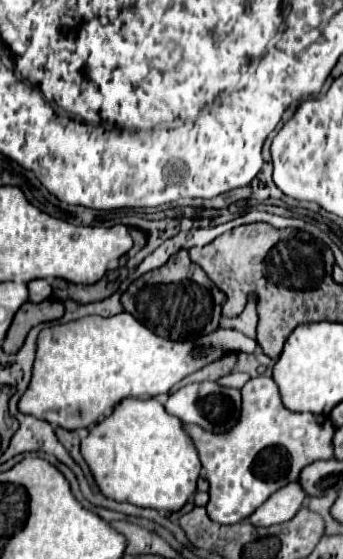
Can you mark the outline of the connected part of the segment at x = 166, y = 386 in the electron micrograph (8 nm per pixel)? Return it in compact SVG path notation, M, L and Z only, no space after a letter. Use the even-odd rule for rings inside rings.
M123 311L113 317L83 317L53 325L39 333L37 345L33 377L19 401L19 411L75 431L99 423L127 397L167 395L183 377L203 369L211 361L229 353L253 353L257 341L237 329L217 329L201 337L201 345L193 341L169 341ZM195 349L201 349L201 355L195 355Z

